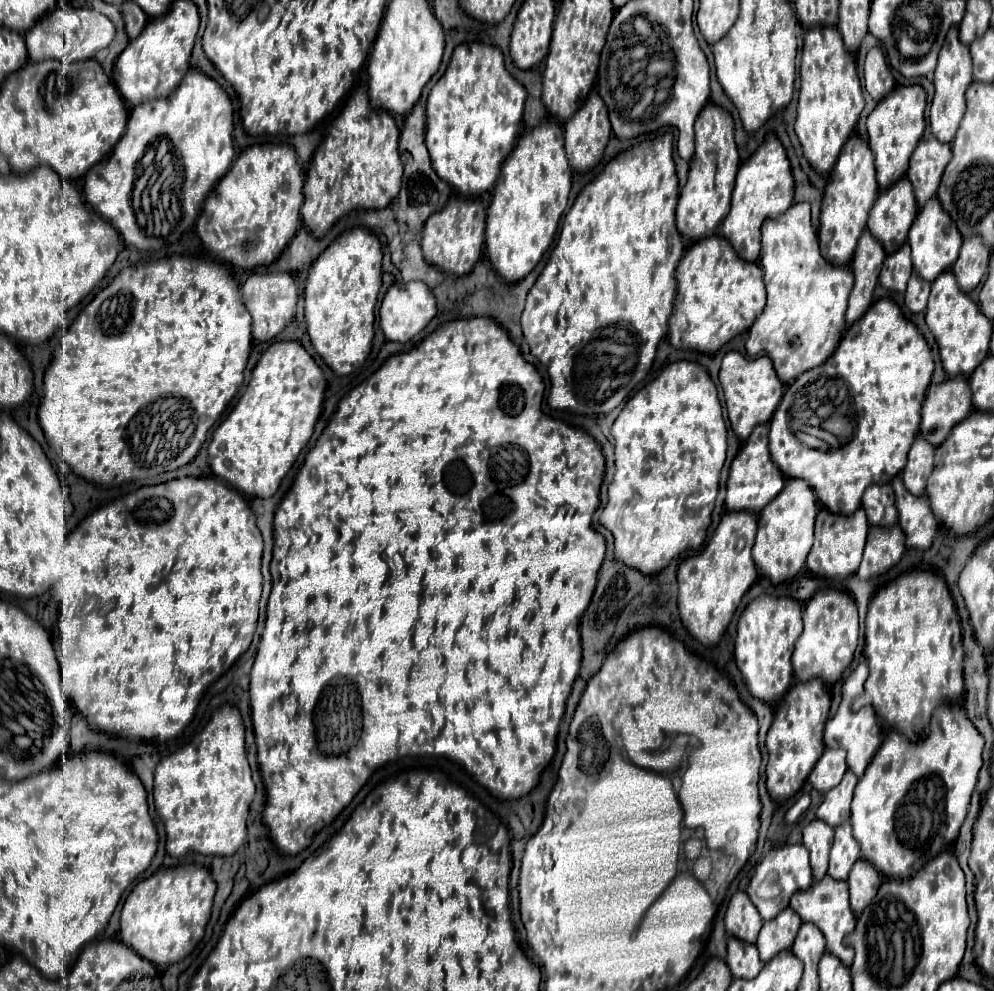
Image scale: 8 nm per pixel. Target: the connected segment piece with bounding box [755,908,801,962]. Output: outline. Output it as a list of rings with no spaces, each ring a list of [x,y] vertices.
[[[785,908],[773,920],[765,922],[757,936],[757,942],[755,942],[761,960],[769,962],[777,952],[789,950],[797,936],[799,926],[801,926],[801,918],[791,908]]]

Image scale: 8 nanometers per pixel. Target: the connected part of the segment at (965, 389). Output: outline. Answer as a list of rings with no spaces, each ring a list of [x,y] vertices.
[[[953,376],[941,384],[931,384],[921,412],[921,434],[927,436],[931,444],[939,446],[949,436],[951,428],[971,410],[971,390],[965,376]]]

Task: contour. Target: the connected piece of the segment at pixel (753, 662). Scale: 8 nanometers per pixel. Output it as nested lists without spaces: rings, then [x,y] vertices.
[[[761,594],[751,600],[743,610],[737,624],[737,640],[735,640],[735,662],[743,674],[745,684],[751,694],[765,702],[777,702],[793,682],[791,654],[797,638],[803,632],[801,622],[801,604],[789,596],[777,598],[769,594]]]

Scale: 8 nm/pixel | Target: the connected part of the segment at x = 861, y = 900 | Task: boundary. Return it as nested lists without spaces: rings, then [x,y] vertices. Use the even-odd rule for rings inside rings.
[[[857,860],[849,872],[847,884],[851,894],[851,910],[859,914],[875,898],[875,892],[881,884],[881,874],[875,870],[871,862]]]

